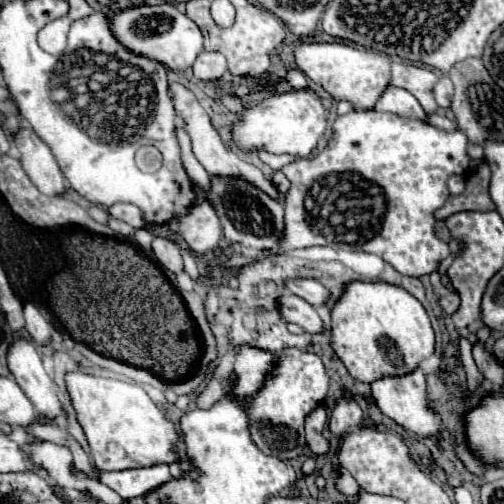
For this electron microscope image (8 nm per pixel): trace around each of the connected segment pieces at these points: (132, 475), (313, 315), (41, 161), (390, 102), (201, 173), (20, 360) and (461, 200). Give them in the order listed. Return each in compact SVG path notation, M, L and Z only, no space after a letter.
M165 463L151 465L151 467L139 467L129 471L113 471L113 473L99 473L95 471L109 489L119 493L123 499L127 497L141 497L145 491L151 491L153 487L159 487L161 483L171 479L169 467Z
M291 293L281 295L277 299L277 309L281 313L281 319L285 319L287 323L297 323L307 333L319 333L323 329L323 321L317 315L315 307L297 295Z
M27 127L13 135L13 143L21 153L21 165L31 183L45 195L59 195L67 189L67 181L51 153L51 149Z
M391 85L385 89L381 99L377 101L375 109L397 113L397 115L409 117L409 119L427 119L427 113L423 111L419 101L409 91L399 89L399 87L391 87Z
M181 125L175 127L175 135L177 135L177 141L179 141L179 147L181 147L181 161L183 161L183 167L189 175L191 181L195 181L197 185L201 187L209 187L209 173L201 167L201 163L197 163L195 155L191 153L191 143L189 143L189 135L185 133L185 129Z
M15 337L7 351L7 367L15 377L17 385L35 405L35 409L45 417L61 417L63 407L57 397L57 387L49 373L45 371L41 357L33 343L25 337Z
M479 163L465 175L465 191L459 195L449 195L443 207L435 211L435 221L445 221L449 215L459 211L493 211L495 205L489 197L489 177L491 171L487 163Z

